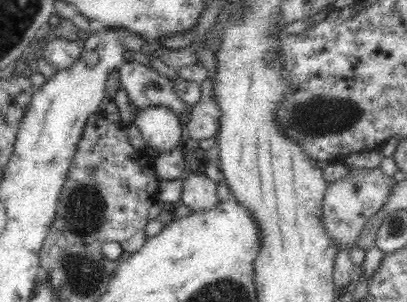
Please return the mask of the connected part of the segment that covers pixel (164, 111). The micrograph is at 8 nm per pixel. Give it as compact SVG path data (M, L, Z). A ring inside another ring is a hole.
M150 105L140 109L132 123L142 132L146 145L161 154L183 143L180 119L168 107Z

